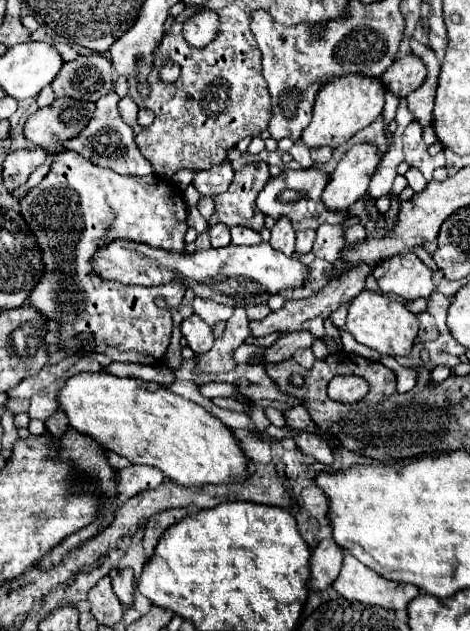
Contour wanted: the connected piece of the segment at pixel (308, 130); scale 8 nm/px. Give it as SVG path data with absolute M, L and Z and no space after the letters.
M341 75L341 77L331 77L327 79L315 99L313 105L313 119L305 127L301 141L309 147L339 147L349 139L353 133L357 133L361 127L367 127L377 119L377 115L383 113L385 105L385 87L381 79L377 77L367 77L367 75Z

